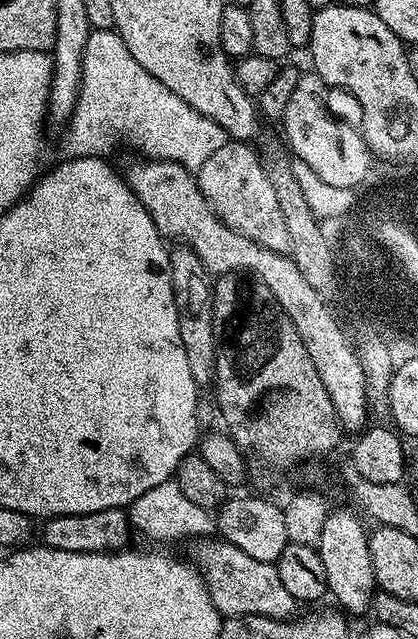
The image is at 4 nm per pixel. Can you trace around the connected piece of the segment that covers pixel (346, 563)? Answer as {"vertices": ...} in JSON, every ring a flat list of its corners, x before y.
{"vertices":[[332,508,325,519,325,527,321,531,321,539,317,546,321,563,325,563,328,594,332,598,335,596,334,604,347,615,363,612,366,614,377,592,368,536,368,526,363,526,349,510]]}

